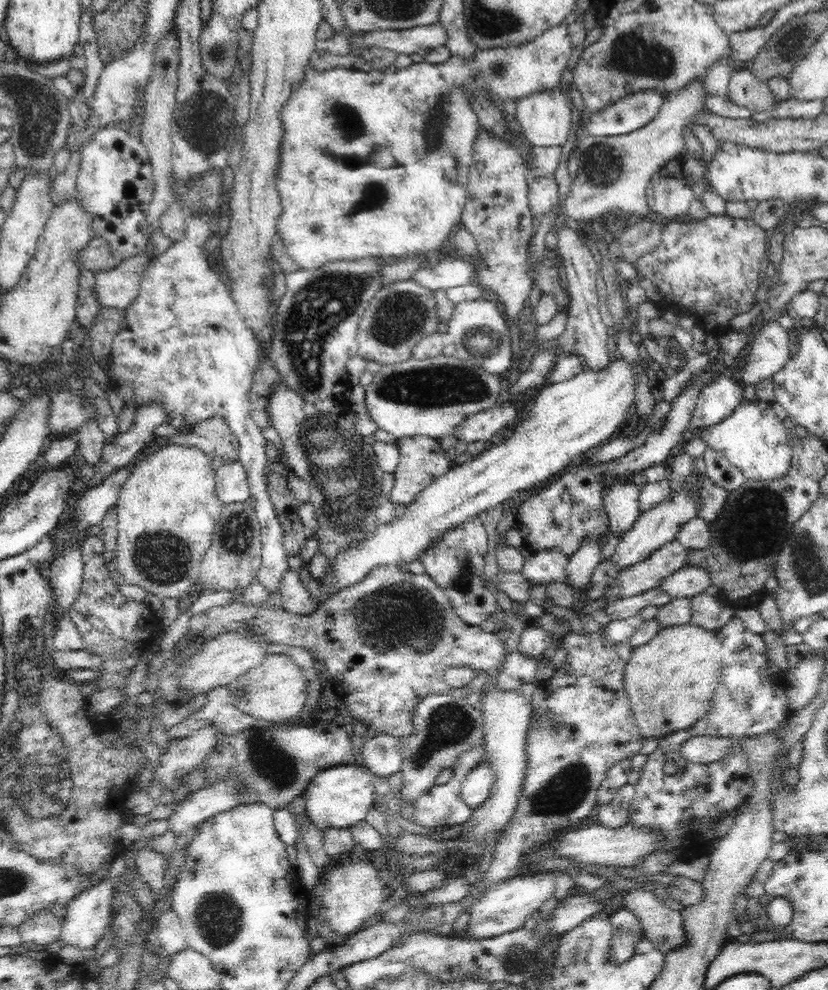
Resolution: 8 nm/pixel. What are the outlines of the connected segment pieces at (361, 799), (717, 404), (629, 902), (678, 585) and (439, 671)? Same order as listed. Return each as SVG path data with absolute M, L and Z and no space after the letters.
M356 762L350 764L339 764L320 771L306 787L304 791L305 808L310 821L320 830L326 828L347 828L365 821L367 813L375 806L374 782L379 778L368 767L358 765Z
M729 375L718 376L706 384L698 396L689 426L707 428L724 420L744 401L743 388L742 384L736 384Z
M636 888L619 892L618 900L637 917L645 937L661 952L668 953L686 945L686 929L681 911L664 905L653 892Z
M686 565L667 576L659 587L675 599L678 597L692 598L698 593L703 593L710 585L712 585L710 573L704 567Z
M394 565L375 566L358 584L323 597L316 612L310 616L298 616L284 608L276 610L263 602L250 606L239 599L229 605L210 607L206 615L208 620L204 630L192 637L190 643L200 641L204 644L222 633L238 630L248 631L264 643L302 646L311 653L315 662L326 664L329 681L339 701L348 705L352 722L360 721L380 733L400 738L414 734L412 716L420 700L432 694L451 694L452 688L444 678L447 668L470 668L477 673L485 672L491 679L493 674L498 675L506 659L506 649L497 631L486 632L480 625L466 624L452 608L443 588L428 575L407 572Z

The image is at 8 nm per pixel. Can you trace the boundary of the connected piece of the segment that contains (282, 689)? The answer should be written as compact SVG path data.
M270 653L264 656L263 664L239 676L227 687L235 696L234 704L245 713L264 721L280 722L299 716L308 698L307 679L298 664L286 653Z

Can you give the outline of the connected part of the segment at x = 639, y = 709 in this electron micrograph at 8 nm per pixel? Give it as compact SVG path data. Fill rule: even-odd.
M690 622L664 627L650 639L650 642L638 646L630 653L625 666L624 689L628 693L628 701L634 711L638 731L644 740L649 737L660 740L671 732L690 728L709 711L716 685L725 676L722 665L724 657L716 631L702 629Z

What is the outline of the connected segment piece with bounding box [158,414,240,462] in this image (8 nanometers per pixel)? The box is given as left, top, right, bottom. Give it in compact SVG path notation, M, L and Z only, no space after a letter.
M218 414L201 420L187 435L173 435L168 440L162 440L158 446L167 444L196 447L211 458L219 457L224 462L240 462L238 439L233 435L226 419Z

